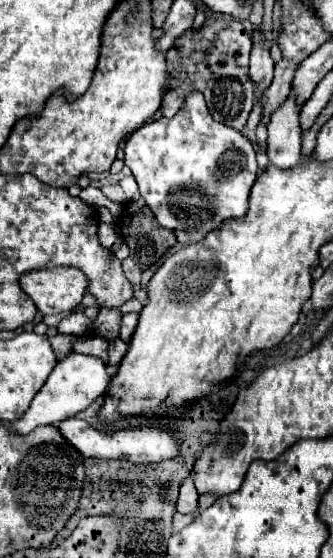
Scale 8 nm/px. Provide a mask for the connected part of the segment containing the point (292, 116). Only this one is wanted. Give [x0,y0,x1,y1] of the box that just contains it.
[268,92,302,170]

